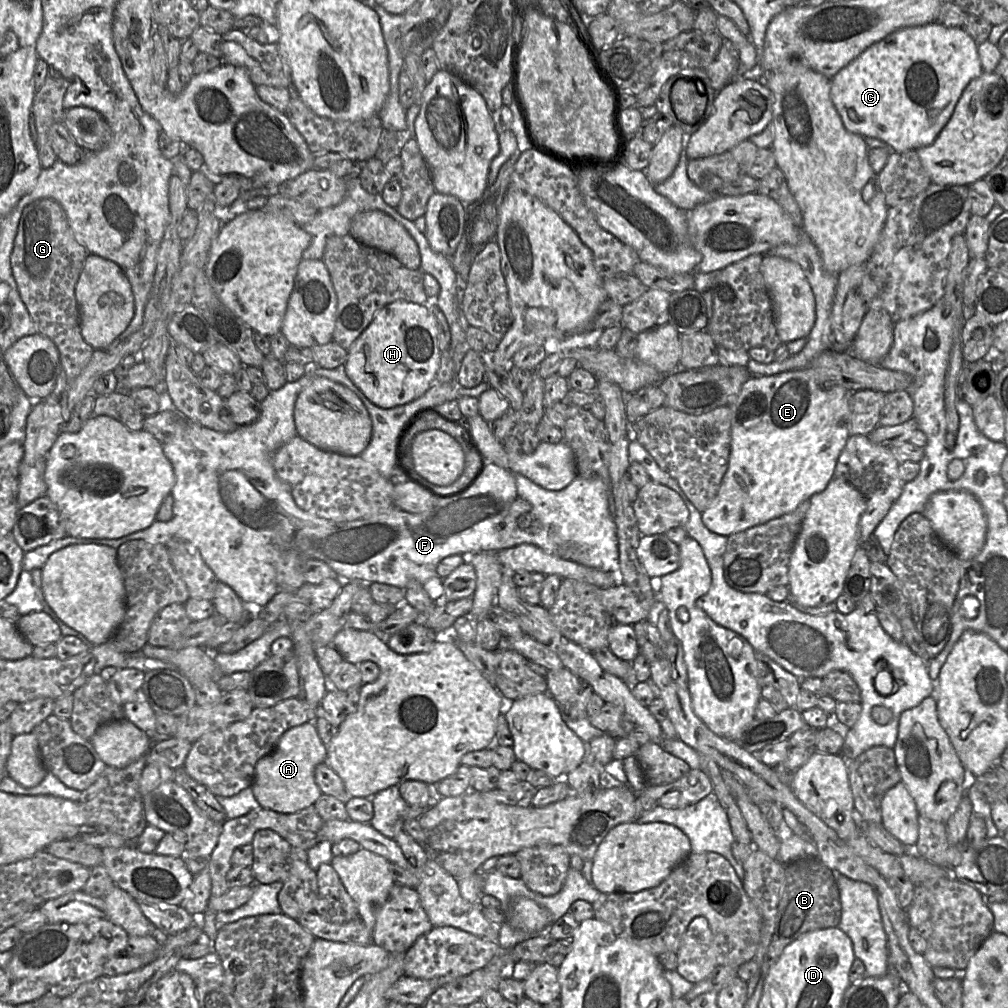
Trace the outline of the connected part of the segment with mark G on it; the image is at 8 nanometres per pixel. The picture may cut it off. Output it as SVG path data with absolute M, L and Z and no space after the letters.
M41 198L23 209L10 263L20 297L38 333L52 340L59 351L60 372L49 397L61 396L83 371L95 350L82 337L75 297L75 286L88 255L86 248L75 239L58 202Z

